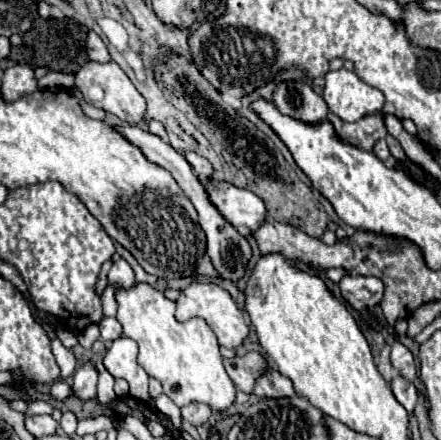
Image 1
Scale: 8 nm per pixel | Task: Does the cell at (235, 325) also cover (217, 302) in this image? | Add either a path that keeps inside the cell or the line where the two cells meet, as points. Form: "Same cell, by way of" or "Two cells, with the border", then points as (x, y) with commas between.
Same cell, by way of (222, 319)

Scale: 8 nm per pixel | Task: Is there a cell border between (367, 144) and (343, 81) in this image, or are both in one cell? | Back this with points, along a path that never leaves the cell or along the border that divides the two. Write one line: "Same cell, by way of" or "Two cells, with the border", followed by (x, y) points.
Two cells, with the border (330, 111), (333, 114), (339, 116), (341, 120), (350, 123), (356, 122), (357, 120), (364, 118), (365, 116), (370, 116), (371, 114), (382, 113)

